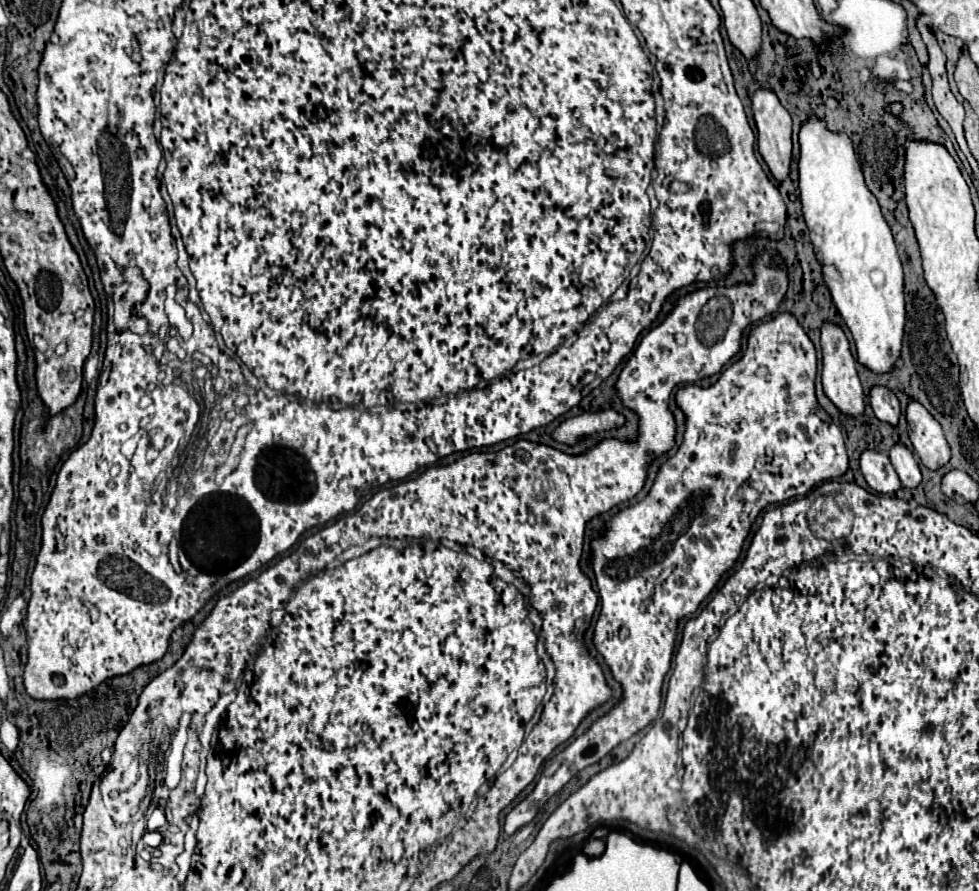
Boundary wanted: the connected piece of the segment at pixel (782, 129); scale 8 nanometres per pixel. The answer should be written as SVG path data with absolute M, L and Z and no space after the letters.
M756 89L752 95L754 123L758 129L758 151L772 175L782 181L792 161L792 119L774 91Z

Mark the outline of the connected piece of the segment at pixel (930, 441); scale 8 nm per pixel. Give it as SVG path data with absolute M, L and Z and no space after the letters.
M910 401L906 407L908 437L918 453L920 461L928 469L940 469L950 461L950 447L942 433L940 423L918 401Z

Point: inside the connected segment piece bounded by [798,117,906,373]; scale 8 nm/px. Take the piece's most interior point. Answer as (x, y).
(848, 232)

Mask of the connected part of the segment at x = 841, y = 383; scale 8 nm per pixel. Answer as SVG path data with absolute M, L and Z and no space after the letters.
M824 323L822 325L822 385L828 395L828 399L846 415L860 415L864 411L864 391L856 373L856 361L850 353L848 339L842 331L842 327L834 323Z

